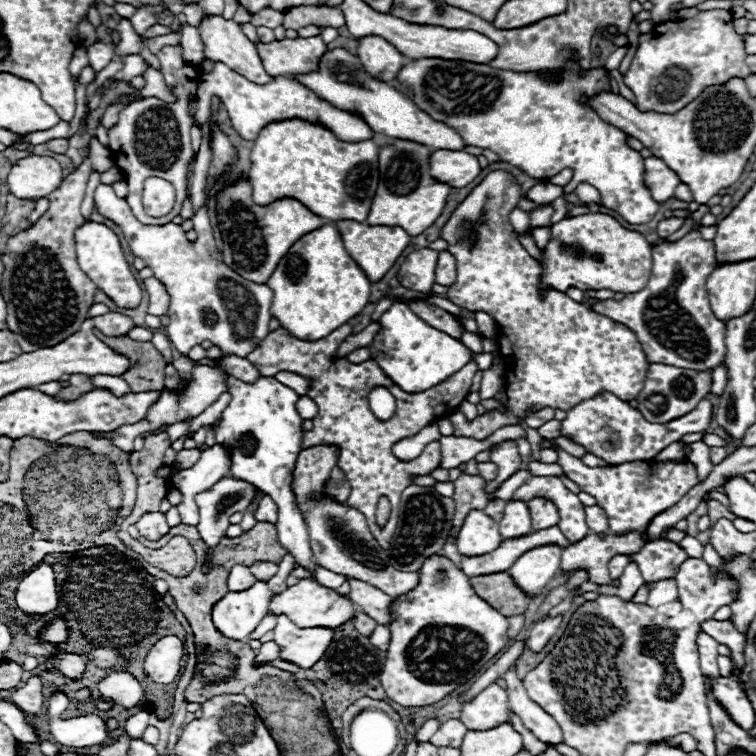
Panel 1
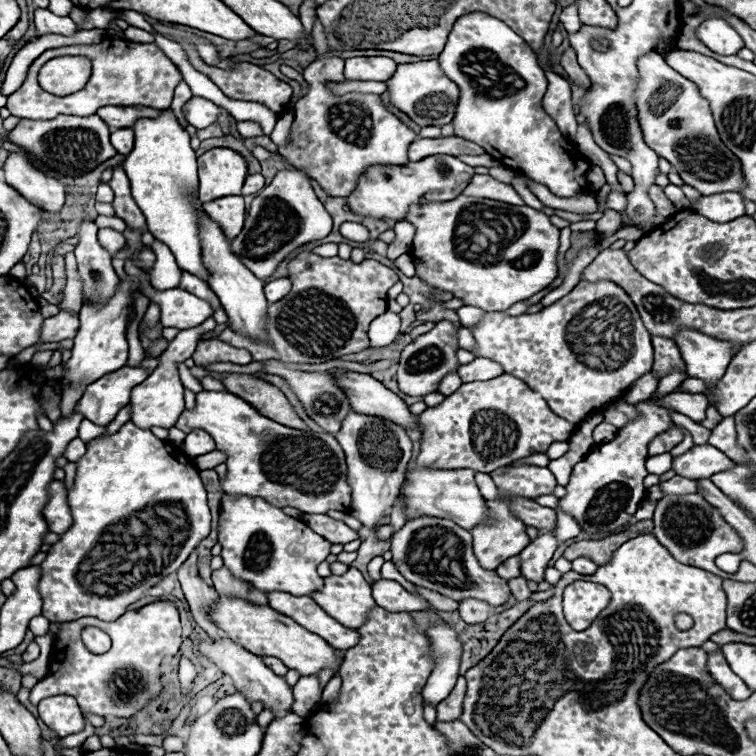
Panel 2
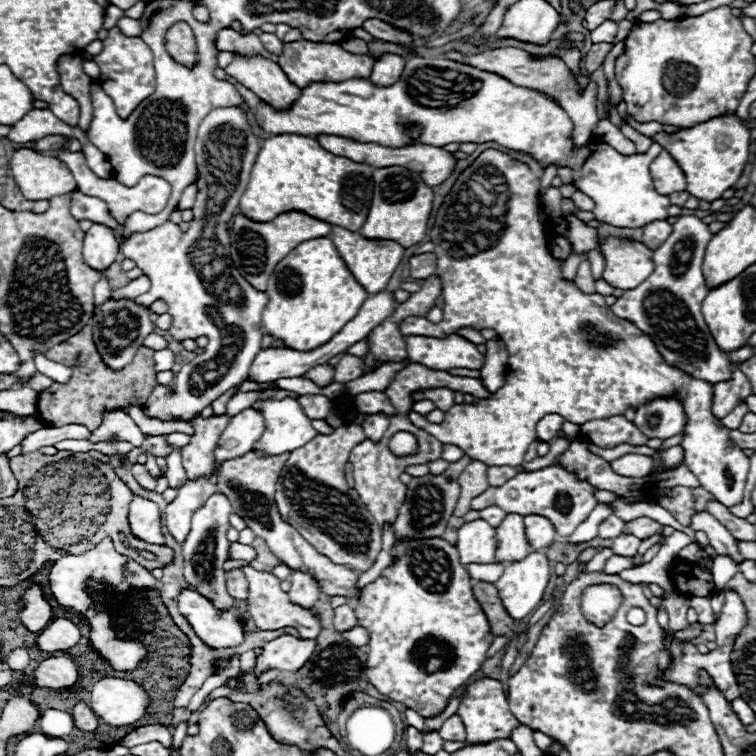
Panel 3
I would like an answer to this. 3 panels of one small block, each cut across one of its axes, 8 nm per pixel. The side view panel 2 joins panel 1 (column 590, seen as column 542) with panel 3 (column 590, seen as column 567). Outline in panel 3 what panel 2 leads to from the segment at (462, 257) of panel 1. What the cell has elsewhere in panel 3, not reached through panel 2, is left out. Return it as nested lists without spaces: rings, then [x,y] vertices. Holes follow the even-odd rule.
[[[498,150],[482,152],[476,162],[466,168],[452,192],[444,198],[438,210],[436,224],[430,230],[430,238],[436,244],[438,274],[442,278],[444,318],[442,322],[427,323],[427,319],[408,316],[400,324],[400,332],[410,336],[448,336],[458,328],[472,326],[476,330],[492,328],[508,350],[508,374],[502,390],[478,404],[454,404],[446,410],[442,424],[432,424],[416,412],[410,412],[410,420],[436,436],[442,444],[460,446],[470,458],[482,460],[488,466],[520,466],[524,452],[536,440],[536,424],[546,414],[560,414],[564,420],[584,424],[594,418],[608,418],[624,414],[630,406],[638,408],[648,398],[668,396],[672,392],[682,398],[688,422],[684,426],[684,464],[700,480],[702,488],[716,496],[724,506],[736,506],[744,498],[744,484],[748,476],[750,458],[728,440],[726,428],[712,416],[712,384],[682,374],[682,370],[670,368],[658,354],[650,336],[642,334],[632,322],[626,322],[610,312],[602,294],[584,294],[574,282],[560,276],[560,260],[548,250],[548,232],[540,226],[536,200],[540,194],[540,180],[522,162],[512,160]]]

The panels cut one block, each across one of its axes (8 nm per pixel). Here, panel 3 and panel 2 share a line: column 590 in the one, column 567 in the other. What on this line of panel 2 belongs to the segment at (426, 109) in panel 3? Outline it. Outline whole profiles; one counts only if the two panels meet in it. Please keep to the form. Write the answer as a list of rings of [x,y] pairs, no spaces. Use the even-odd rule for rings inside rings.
[[[466,14],[454,22],[448,34],[446,48],[438,56],[438,62],[444,74],[460,86],[460,100],[458,100],[456,116],[452,120],[456,136],[466,138],[470,142],[476,140],[476,144],[480,144],[488,154],[500,160],[504,166],[514,168],[526,178],[548,186],[556,196],[574,198],[586,192],[590,162],[576,152],[574,144],[564,140],[562,132],[556,128],[556,122],[542,110],[540,100],[548,86],[546,74],[538,66],[534,50],[518,34],[514,34],[498,18],[486,14]]]

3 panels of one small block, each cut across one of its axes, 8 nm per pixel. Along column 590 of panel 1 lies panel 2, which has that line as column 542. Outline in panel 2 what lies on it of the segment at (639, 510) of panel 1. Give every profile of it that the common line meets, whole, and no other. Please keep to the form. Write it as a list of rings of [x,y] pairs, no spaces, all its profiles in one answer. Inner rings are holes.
[[[510,464],[492,472],[496,486],[502,496],[520,496],[528,500],[536,500],[538,496],[552,494],[558,486],[554,474],[548,468],[534,464]]]

